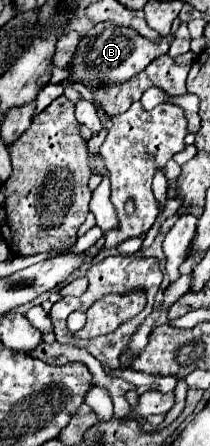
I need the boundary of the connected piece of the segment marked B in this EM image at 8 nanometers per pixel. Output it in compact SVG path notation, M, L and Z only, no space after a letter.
M177 17L172 24L171 33L173 35L161 35L159 41L151 41L151 39L139 35L135 29L117 27L111 23L99 23L81 39L75 61L69 67L69 73L75 81L85 83L89 89L95 89L95 85L103 85L103 83L109 85L111 81L127 81L135 73L141 73L151 61L155 61L157 57L161 57L169 51L169 45L171 45L169 37L175 37L180 24L181 20Z

